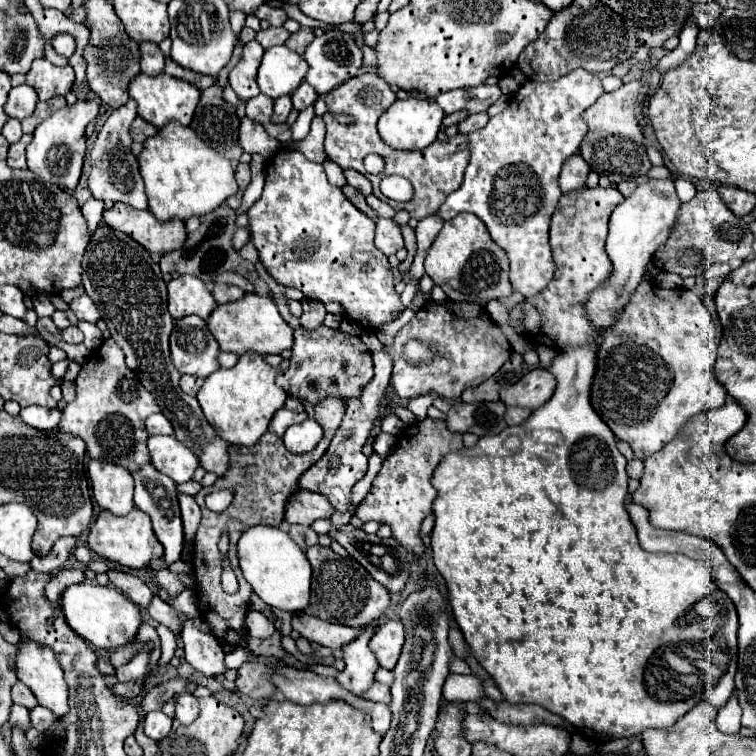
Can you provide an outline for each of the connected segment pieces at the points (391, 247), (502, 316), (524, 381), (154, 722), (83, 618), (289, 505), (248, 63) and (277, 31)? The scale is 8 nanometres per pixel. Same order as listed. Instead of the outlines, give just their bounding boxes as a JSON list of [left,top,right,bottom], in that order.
[[374,218,404,256],[486,300,508,324],[500,368,556,410],[144,712,172,742],[60,582,142,650],[284,490,334,526],[230,40,264,100],[256,26,290,50]]

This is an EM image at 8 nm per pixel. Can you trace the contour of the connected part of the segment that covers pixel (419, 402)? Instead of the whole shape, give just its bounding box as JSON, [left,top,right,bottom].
[408,394,432,420]

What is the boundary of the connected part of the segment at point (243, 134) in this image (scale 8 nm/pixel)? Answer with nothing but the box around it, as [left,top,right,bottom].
[240,118,280,158]

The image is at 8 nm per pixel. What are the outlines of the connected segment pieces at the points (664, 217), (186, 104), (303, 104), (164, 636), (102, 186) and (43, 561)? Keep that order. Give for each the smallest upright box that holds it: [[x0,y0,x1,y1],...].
[[584,180,680,332],[128,72,200,128],[292,82,318,110],[158,626,176,668],[88,98,148,210],[32,536,76,572]]

